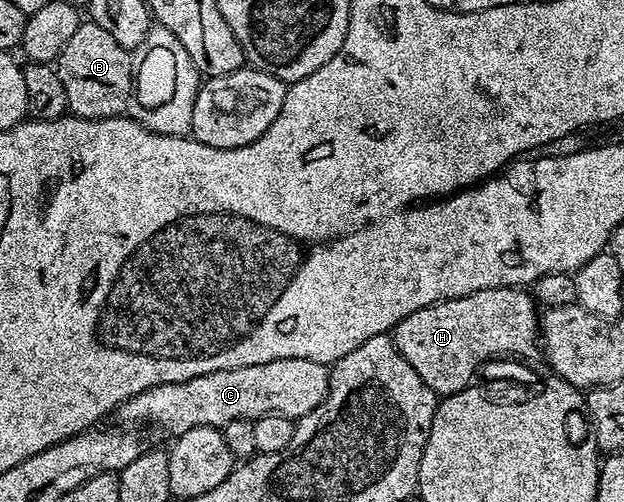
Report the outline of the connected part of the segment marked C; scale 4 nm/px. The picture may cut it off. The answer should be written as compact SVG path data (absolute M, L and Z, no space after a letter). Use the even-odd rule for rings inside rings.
M284 358L273 360L260 366L240 366L236 370L216 370L212 374L204 374L200 378L188 378L188 382L179 384L165 384L144 390L128 402L119 404L116 416L126 426L143 426L142 424L155 424L166 432L171 432L171 437L177 438L196 426L208 426L221 430L228 422L237 420L256 421L261 416L276 413L277 416L287 416L289 420L297 422L304 414L316 410L320 402L328 394L330 385L330 368L320 362L312 362L308 358Z

